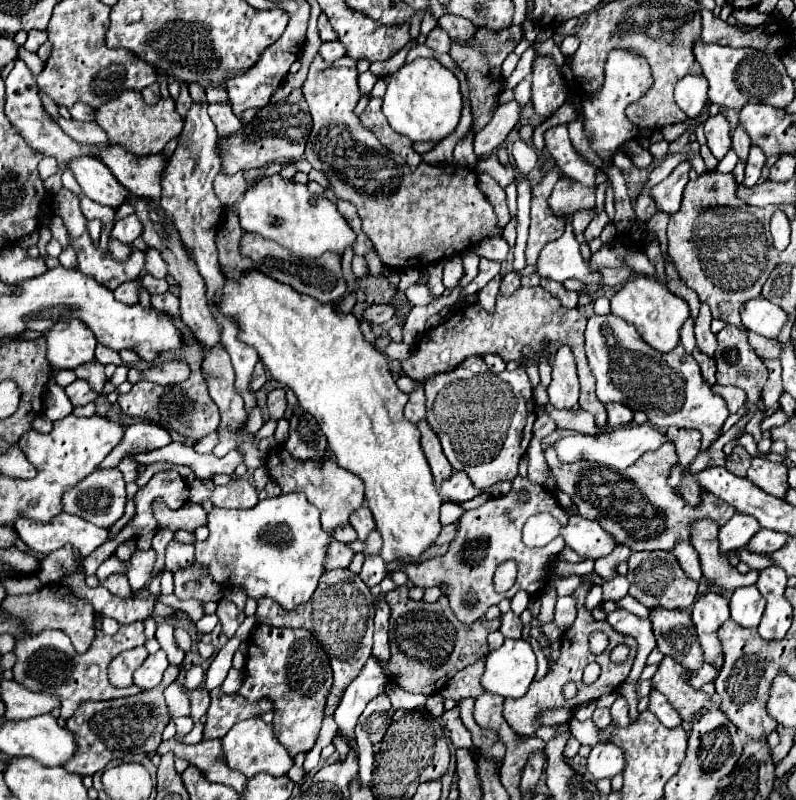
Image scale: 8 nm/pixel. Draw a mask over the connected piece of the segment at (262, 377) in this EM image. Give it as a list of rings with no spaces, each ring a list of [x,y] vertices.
[[[259,362],[257,366],[255,366],[255,370],[253,370],[253,376],[251,376],[253,380],[249,382],[249,388],[253,390],[253,392],[257,392],[259,388],[263,388],[263,384],[267,382],[267,374],[265,374],[265,368],[263,368],[263,364]]]

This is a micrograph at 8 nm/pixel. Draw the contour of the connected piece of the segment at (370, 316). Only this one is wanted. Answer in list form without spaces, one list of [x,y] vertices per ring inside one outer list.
[[[379,304],[379,306],[369,306],[365,312],[363,312],[363,320],[367,320],[369,324],[383,324],[387,322],[391,316],[395,314],[395,310],[387,304]]]

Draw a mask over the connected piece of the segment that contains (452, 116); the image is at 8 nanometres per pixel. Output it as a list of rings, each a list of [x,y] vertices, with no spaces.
[[[417,58],[389,76],[381,110],[387,116],[391,128],[409,140],[441,142],[455,130],[461,118],[459,80],[435,58]]]

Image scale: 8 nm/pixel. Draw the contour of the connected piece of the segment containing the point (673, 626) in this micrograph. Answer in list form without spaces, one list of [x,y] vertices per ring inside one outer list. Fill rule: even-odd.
[[[651,608],[649,620],[653,624],[657,648],[661,654],[669,654],[683,668],[691,670],[703,664],[699,638],[695,636],[695,626],[687,610]]]

